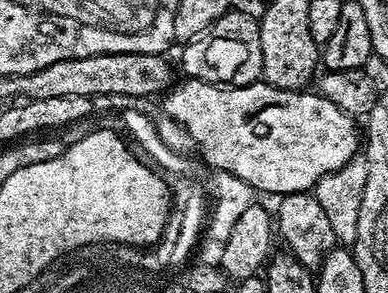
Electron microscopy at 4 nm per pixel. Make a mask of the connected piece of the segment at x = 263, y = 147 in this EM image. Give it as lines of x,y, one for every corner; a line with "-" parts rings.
182,80
161,99
160,106
174,122
179,122
198,145
201,161
214,170
240,176
255,192
266,194
304,194
328,172
344,168
360,150
360,126
355,115
344,112
320,93
302,90
281,90
264,80
251,86
220,86
213,82

